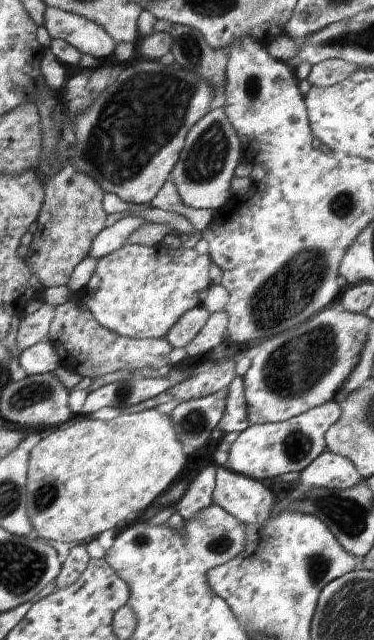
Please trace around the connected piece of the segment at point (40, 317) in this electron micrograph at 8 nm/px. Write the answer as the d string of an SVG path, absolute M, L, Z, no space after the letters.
M44 301L33 314L21 318L16 336L16 345L19 349L24 350L36 343L46 341L53 319L55 319L55 305Z

